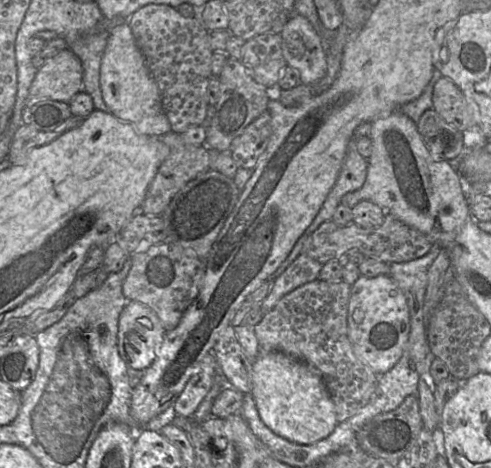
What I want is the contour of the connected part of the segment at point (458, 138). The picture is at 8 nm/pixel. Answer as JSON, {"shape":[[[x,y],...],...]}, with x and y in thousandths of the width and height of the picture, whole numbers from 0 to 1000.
{"shape":[[[884,233],[859,244],[849,276],[884,340],[929,346],[945,329],[943,284],[910,263]]]}

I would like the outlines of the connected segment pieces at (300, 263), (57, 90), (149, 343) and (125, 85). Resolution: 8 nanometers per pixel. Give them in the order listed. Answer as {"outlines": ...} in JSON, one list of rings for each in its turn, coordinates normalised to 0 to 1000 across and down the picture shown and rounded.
{"outlines":[[[[611,541],[556,603],[546,630],[532,645],[534,669],[548,667],[589,624],[648,596],[656,568],[652,560]]],[[[143,107],[120,111],[77,150],[59,190],[61,212],[102,212],[141,220],[167,194],[169,145]]],[[[261,643],[240,686],[242,759],[261,784],[293,793],[316,769],[336,714],[305,656],[281,643]]],[[[261,47],[236,49],[224,62],[204,141],[202,173],[208,209],[228,246],[265,263],[287,286],[314,291],[348,280],[330,229],[326,194],[277,96]]]]}

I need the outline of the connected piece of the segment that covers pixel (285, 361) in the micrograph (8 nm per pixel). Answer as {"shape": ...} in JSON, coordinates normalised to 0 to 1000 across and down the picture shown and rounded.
{"shape":[[[532,750],[513,778],[511,844],[536,904],[562,929],[627,951],[670,932],[686,908],[682,865],[652,795],[568,750]]]}

